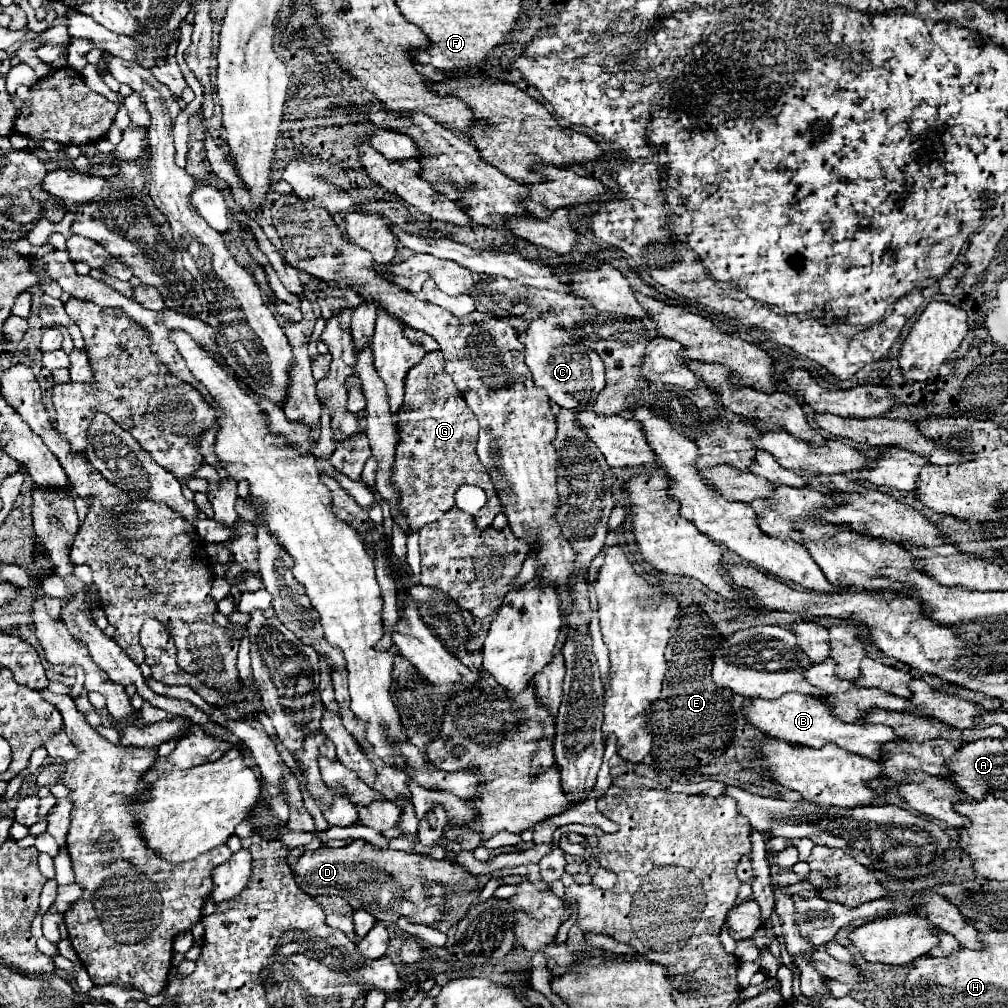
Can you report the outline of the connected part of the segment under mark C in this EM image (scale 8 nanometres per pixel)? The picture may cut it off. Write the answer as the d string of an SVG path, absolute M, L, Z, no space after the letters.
M545 312L529 324L529 330L523 334L525 340L525 364L529 366L535 386L543 388L549 400L561 408L589 410L593 400L605 388L605 368L597 352L589 350L581 342L573 340L567 330L555 324L557 314Z

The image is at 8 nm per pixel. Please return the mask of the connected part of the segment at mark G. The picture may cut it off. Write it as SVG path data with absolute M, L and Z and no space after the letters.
M441 350L427 352L423 362L409 370L405 380L405 406L399 410L399 418L401 440L397 444L391 478L401 492L401 508L407 512L411 528L419 530L451 510L455 506L455 492L463 484L473 484L487 492L485 510L475 516L475 526L481 530L489 528L501 512L501 502L475 454L479 422L451 378L443 374Z

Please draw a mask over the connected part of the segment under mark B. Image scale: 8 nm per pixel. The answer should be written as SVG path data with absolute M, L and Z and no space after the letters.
M785 694L777 700L747 700L743 706L743 714L745 714L745 720L751 726L755 726L759 732L763 732L765 736L773 736L773 738L793 742L793 744L805 744L811 748L821 748L833 742L851 754L865 756L871 760L881 758L881 746L885 742L899 740L893 728L885 724L873 724L873 726L871 724L867 726L845 724L829 712L827 704L821 704L821 700L813 696L805 696L805 694Z

